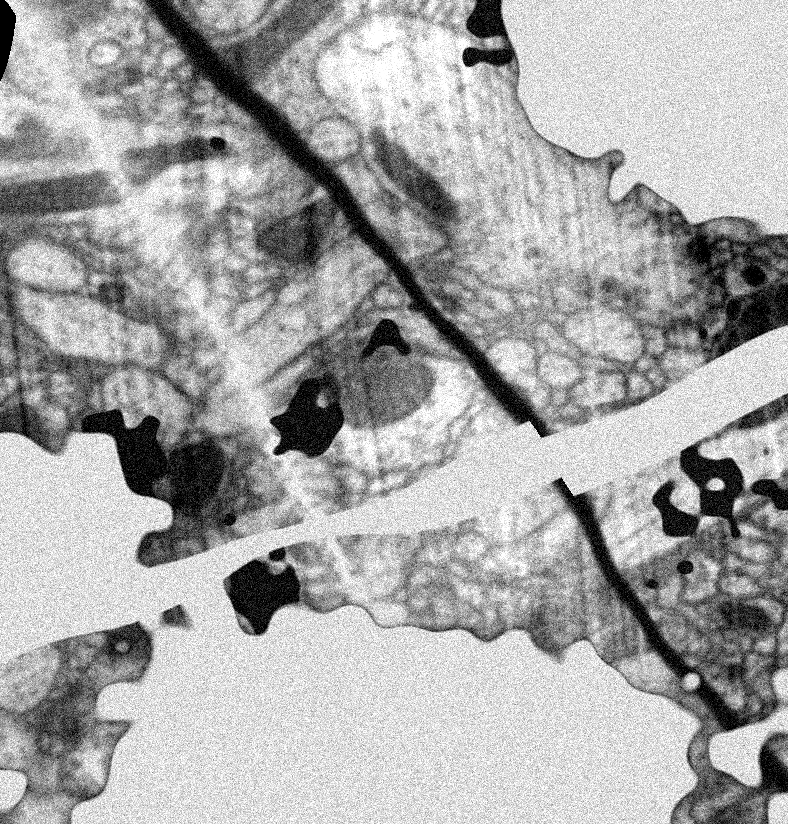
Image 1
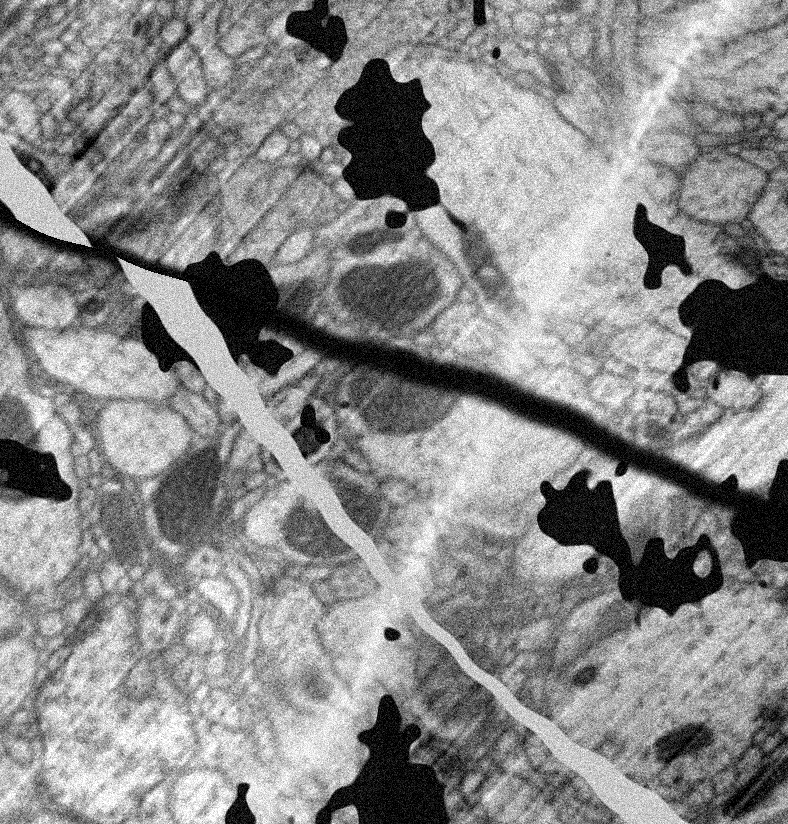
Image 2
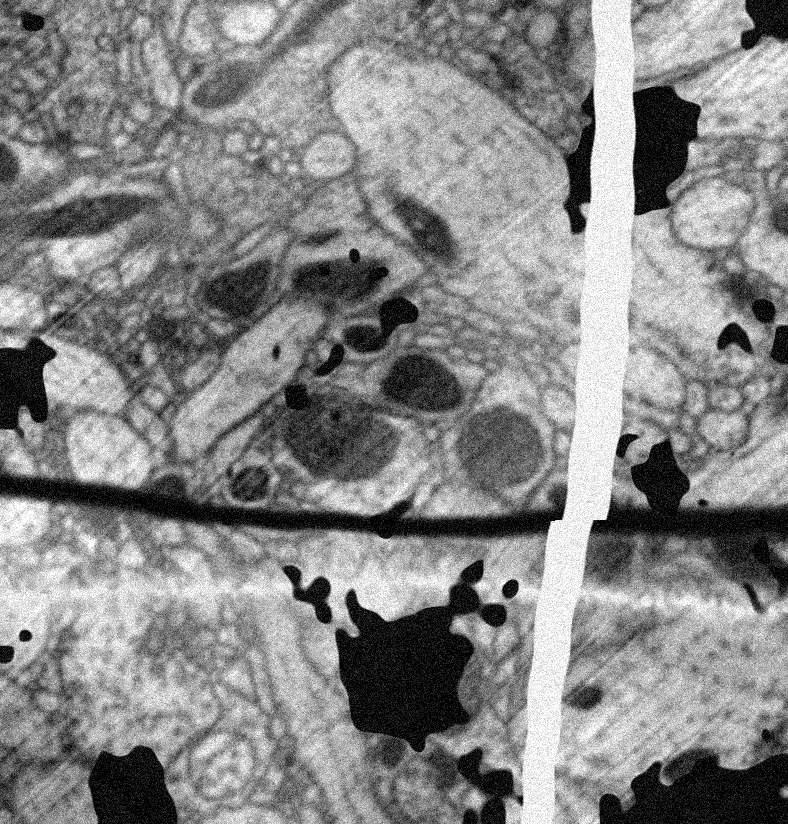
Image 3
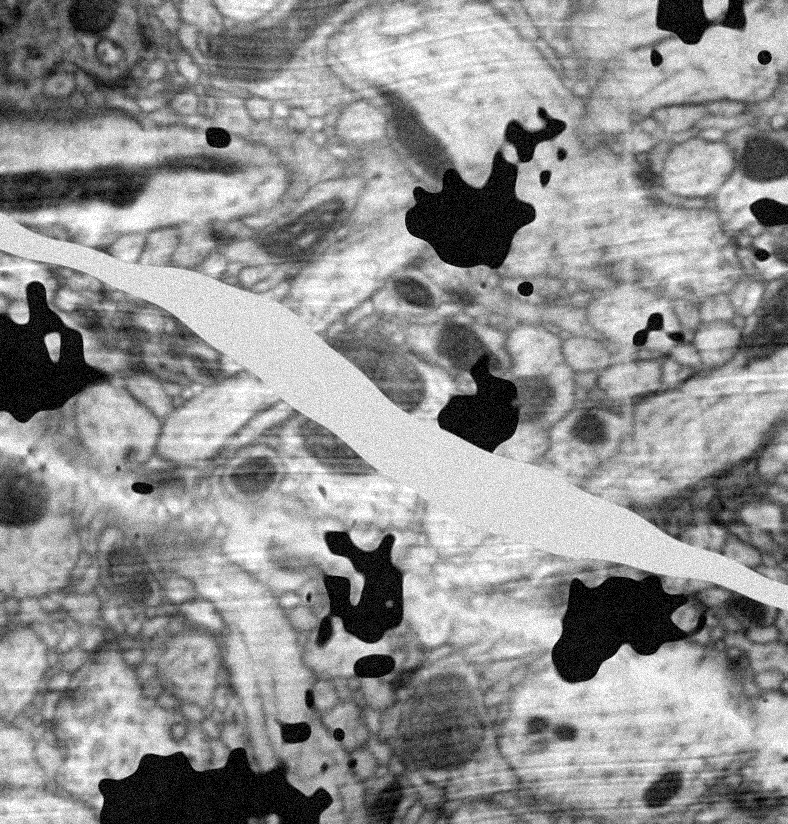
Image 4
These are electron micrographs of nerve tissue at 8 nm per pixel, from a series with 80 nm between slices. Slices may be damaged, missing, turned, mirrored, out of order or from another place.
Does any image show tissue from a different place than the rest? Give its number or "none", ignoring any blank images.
none

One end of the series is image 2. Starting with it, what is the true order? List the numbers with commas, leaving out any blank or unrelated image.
2, 3, 1, 4

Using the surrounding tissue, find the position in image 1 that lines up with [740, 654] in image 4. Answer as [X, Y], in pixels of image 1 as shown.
[741, 666]

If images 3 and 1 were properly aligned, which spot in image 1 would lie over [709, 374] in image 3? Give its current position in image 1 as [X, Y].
[667, 324]

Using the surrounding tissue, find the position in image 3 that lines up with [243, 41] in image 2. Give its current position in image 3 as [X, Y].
[213, 41]

